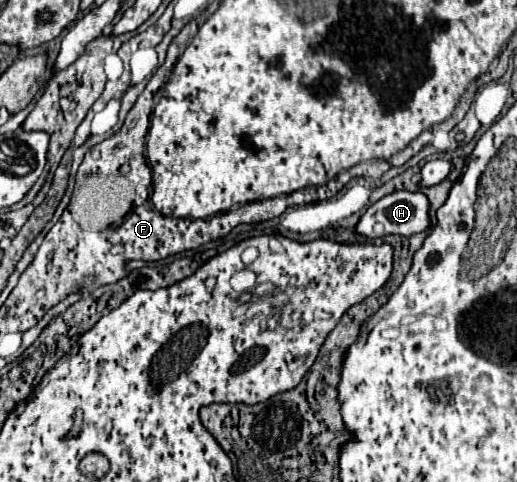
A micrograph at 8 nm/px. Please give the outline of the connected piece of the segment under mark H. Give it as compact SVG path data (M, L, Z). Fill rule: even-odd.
M394 191L386 197L382 197L380 201L372 203L366 213L360 217L360 221L356 223L356 233L364 235L368 239L378 239L378 237L386 237L386 235L402 235L402 237L410 237L414 233L424 231L430 225L428 219L428 199L424 193L416 191Z

